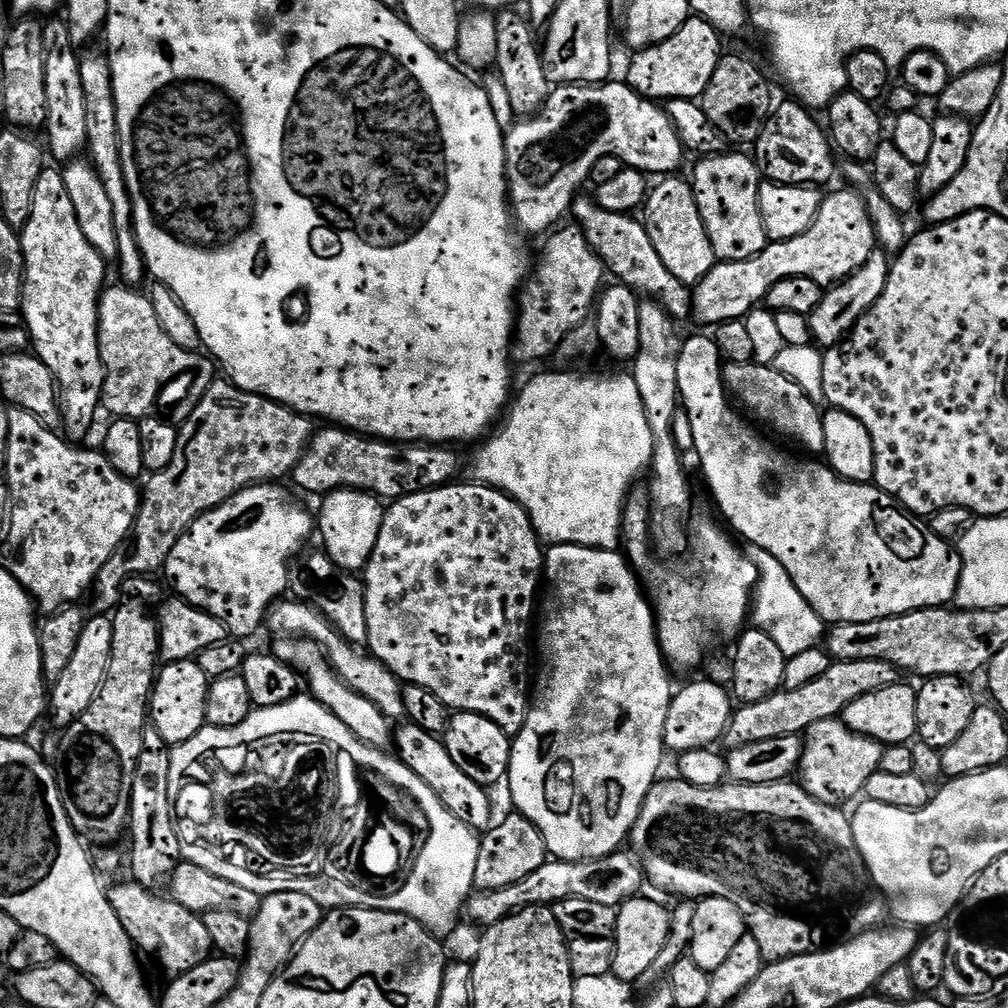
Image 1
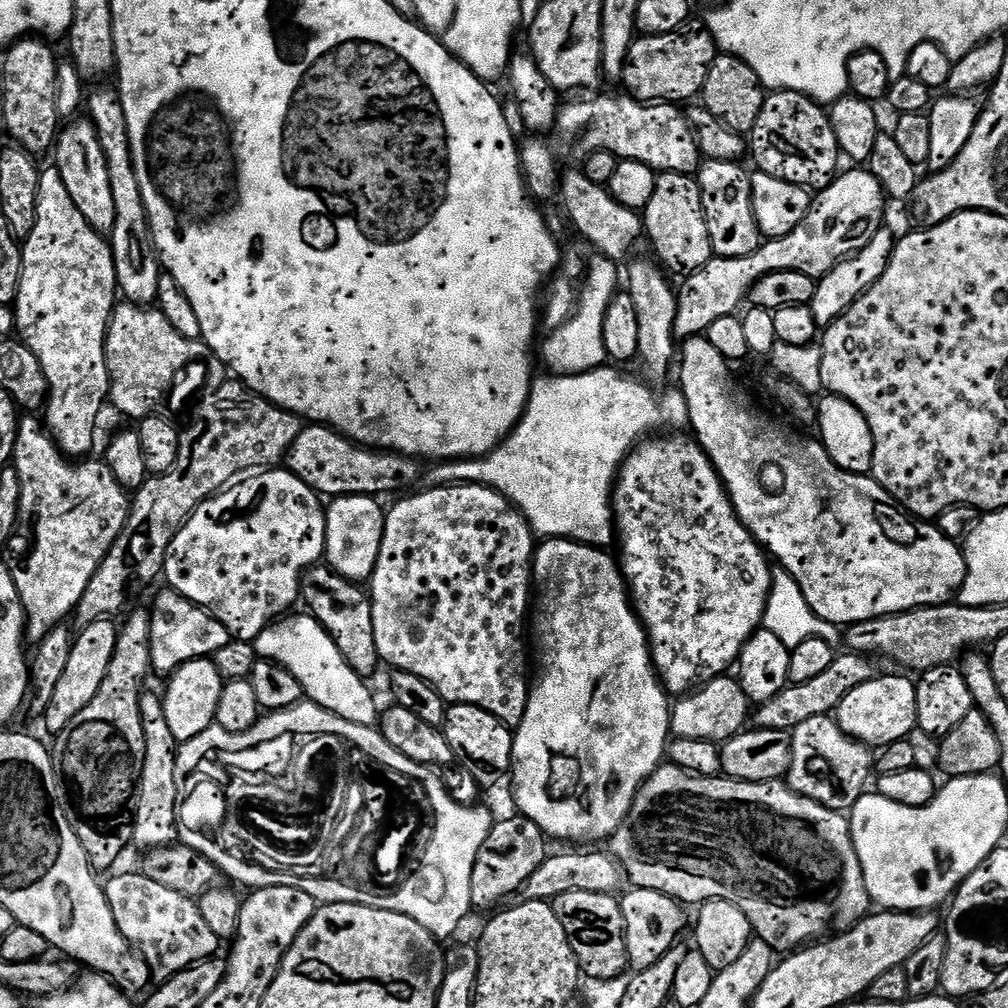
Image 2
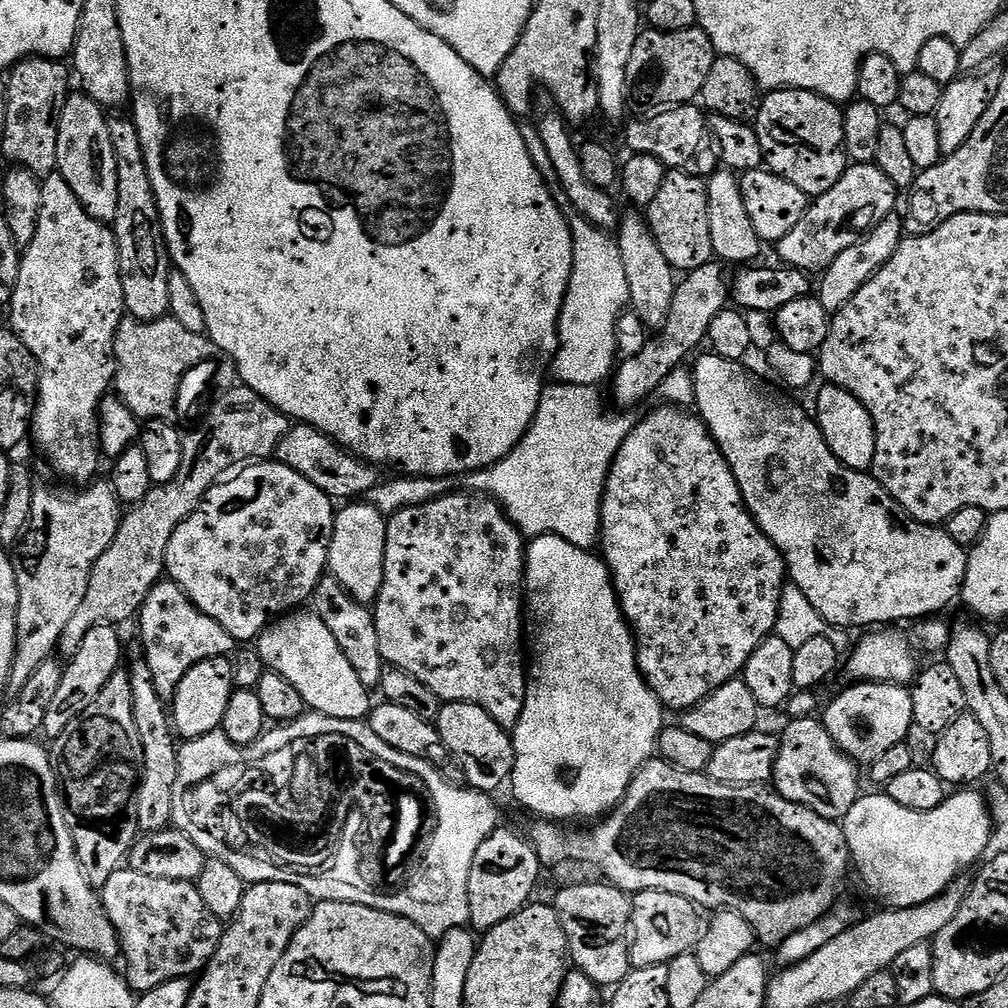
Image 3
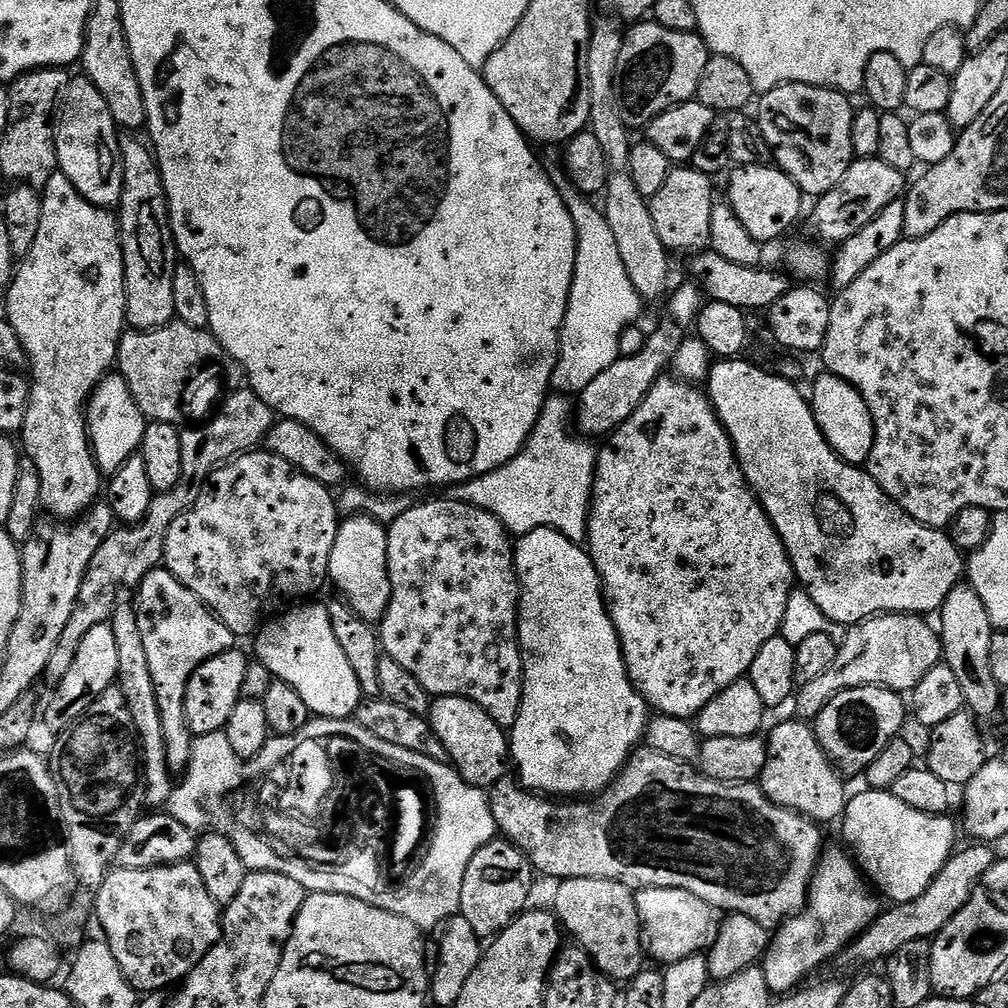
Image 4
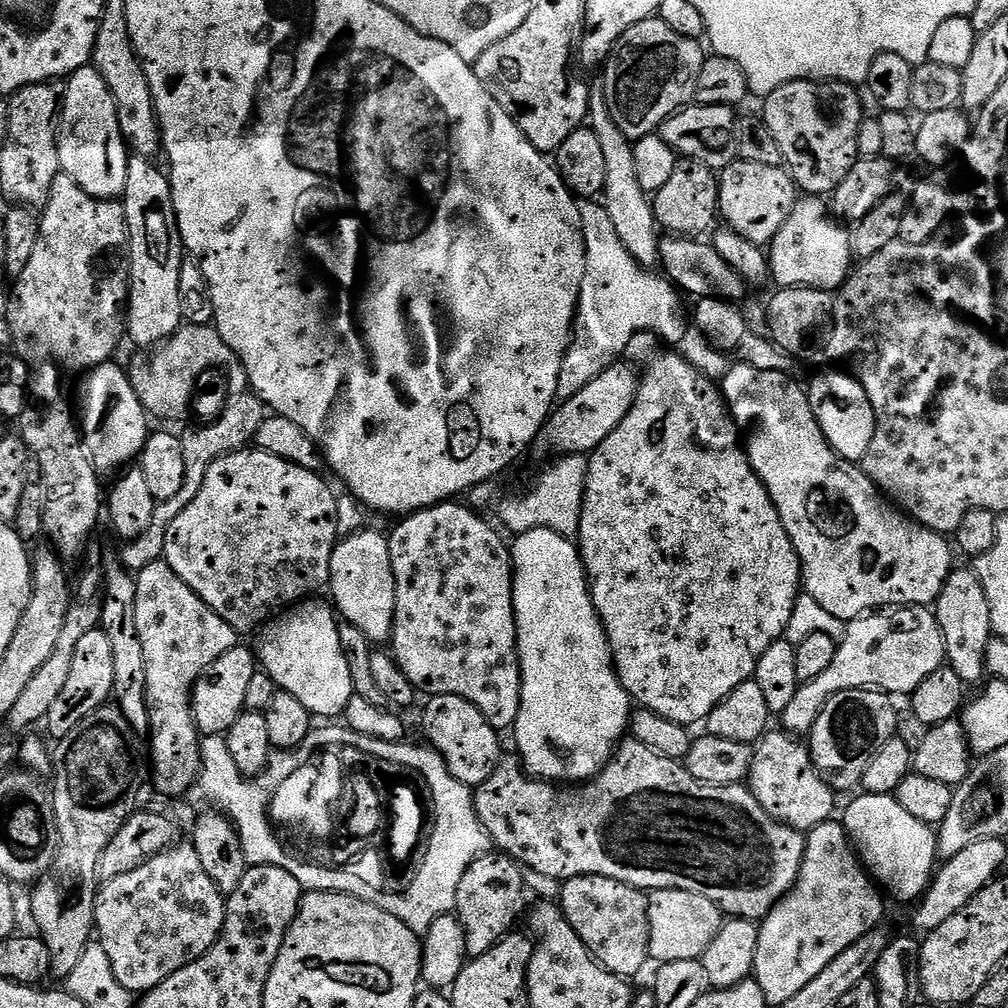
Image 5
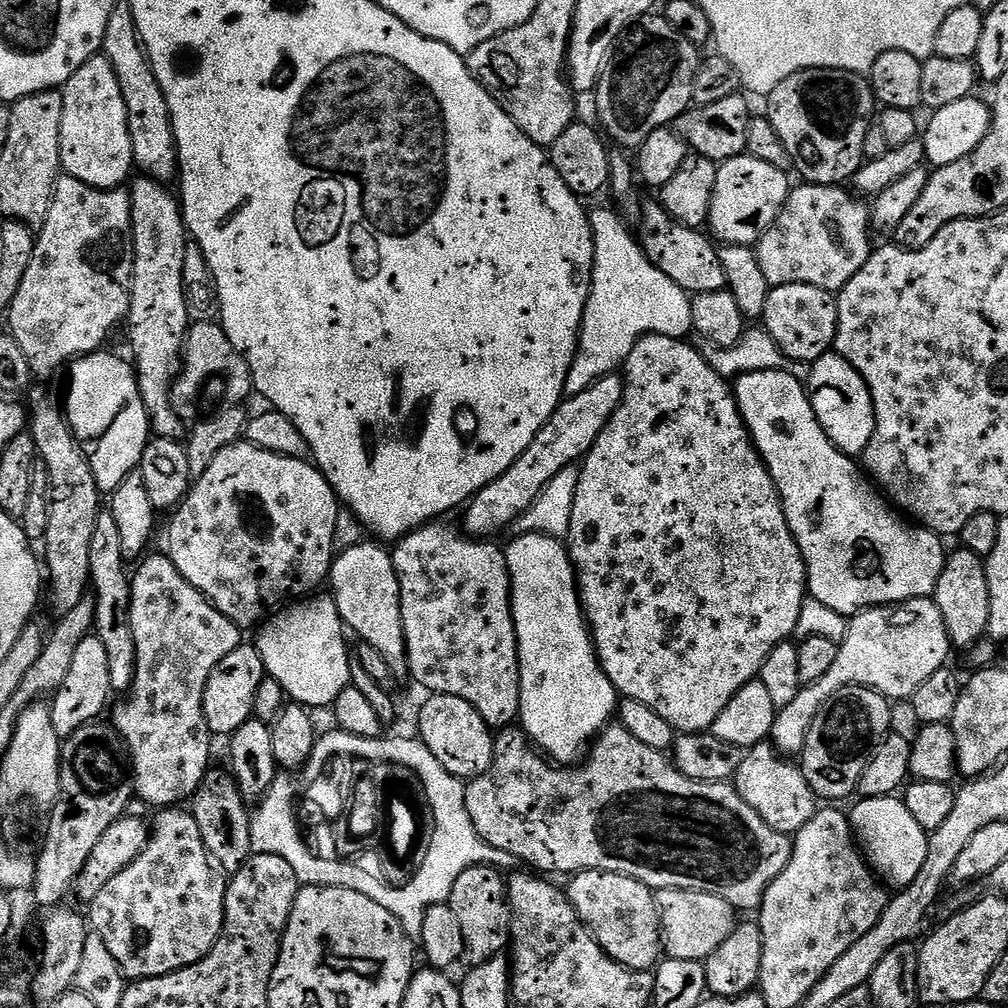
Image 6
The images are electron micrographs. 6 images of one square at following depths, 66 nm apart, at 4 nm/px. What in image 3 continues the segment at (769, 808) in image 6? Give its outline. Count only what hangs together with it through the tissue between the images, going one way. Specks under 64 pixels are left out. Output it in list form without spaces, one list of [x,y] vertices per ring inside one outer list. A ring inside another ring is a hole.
[[[801,716],[789,719],[787,722],[789,724],[785,726],[784,733],[779,733],[778,736],[780,745],[772,771],[771,787],[782,798],[814,810],[814,814],[822,814],[822,818],[837,822],[843,821],[844,816],[850,814],[854,802],[862,795],[862,789],[860,789],[861,769],[855,760],[844,755],[844,751],[830,738],[830,734],[819,719],[812,716]]]

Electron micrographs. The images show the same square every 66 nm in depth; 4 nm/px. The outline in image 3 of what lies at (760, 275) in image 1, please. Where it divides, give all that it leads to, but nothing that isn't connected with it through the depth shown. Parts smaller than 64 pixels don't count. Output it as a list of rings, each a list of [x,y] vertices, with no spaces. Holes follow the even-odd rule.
[[[849,163],[848,169],[826,190],[826,194],[815,197],[804,211],[803,218],[776,245],[780,255],[779,263],[789,268],[799,268],[809,274],[819,273],[828,268],[842,250],[850,250],[857,242],[866,236],[878,222],[893,215],[896,209],[898,190],[880,167],[874,164]],[[713,262],[687,273],[676,285],[674,302],[670,302],[670,314],[666,314],[664,327],[653,335],[656,336],[653,340],[652,337],[645,339],[642,350],[625,355],[619,361],[610,380],[612,400],[617,404],[617,409],[632,410],[628,408],[642,403],[655,392],[659,393],[670,372],[681,367],[686,361],[684,359],[699,344],[703,345],[707,341],[710,322],[714,322],[716,315],[725,311],[730,304],[730,280],[727,275],[724,277],[719,267],[723,268]]]

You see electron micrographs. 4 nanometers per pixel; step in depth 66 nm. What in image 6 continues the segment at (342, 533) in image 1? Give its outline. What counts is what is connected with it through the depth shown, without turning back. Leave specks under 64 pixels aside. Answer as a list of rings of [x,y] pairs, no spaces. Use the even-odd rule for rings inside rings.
[[[361,542],[350,550],[339,553],[332,561],[330,595],[336,601],[338,614],[349,629],[360,635],[363,643],[374,646],[382,654],[386,666],[397,678],[408,676],[406,638],[402,630],[402,606],[398,590],[398,574],[394,574],[391,551],[379,543]]]

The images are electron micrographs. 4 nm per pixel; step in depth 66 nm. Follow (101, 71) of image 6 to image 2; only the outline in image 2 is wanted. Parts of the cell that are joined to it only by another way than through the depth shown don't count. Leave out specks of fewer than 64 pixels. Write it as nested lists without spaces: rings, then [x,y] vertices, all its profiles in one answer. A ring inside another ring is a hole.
[[[76,118],[65,123],[56,138],[55,156],[54,166],[62,174],[62,182],[66,182],[70,198],[74,198],[74,206],[82,210],[82,218],[86,218],[86,222],[90,222],[90,226],[96,232],[111,233],[116,221],[116,211],[114,194],[110,190],[110,170],[106,166],[102,142],[98,142],[98,130],[94,130],[92,121],[87,118]]]

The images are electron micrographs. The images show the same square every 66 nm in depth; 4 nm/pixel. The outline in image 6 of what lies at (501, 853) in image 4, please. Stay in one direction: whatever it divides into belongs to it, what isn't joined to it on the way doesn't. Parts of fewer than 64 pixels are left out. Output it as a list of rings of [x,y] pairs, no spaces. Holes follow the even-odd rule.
[[[474,864],[462,870],[454,890],[450,890],[448,904],[462,925],[464,943],[463,963],[475,966],[501,955],[509,947],[512,938],[512,908],[508,904],[508,882],[499,867]]]

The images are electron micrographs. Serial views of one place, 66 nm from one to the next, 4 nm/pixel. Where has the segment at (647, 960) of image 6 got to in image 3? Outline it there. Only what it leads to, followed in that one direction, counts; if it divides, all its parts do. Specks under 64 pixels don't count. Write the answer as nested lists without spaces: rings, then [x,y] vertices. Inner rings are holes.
[[[585,882],[561,887],[554,907],[568,939],[571,963],[585,972],[596,985],[615,986],[623,984],[634,967],[630,947],[632,906],[629,897],[619,888],[613,888],[607,882],[599,883]]]

